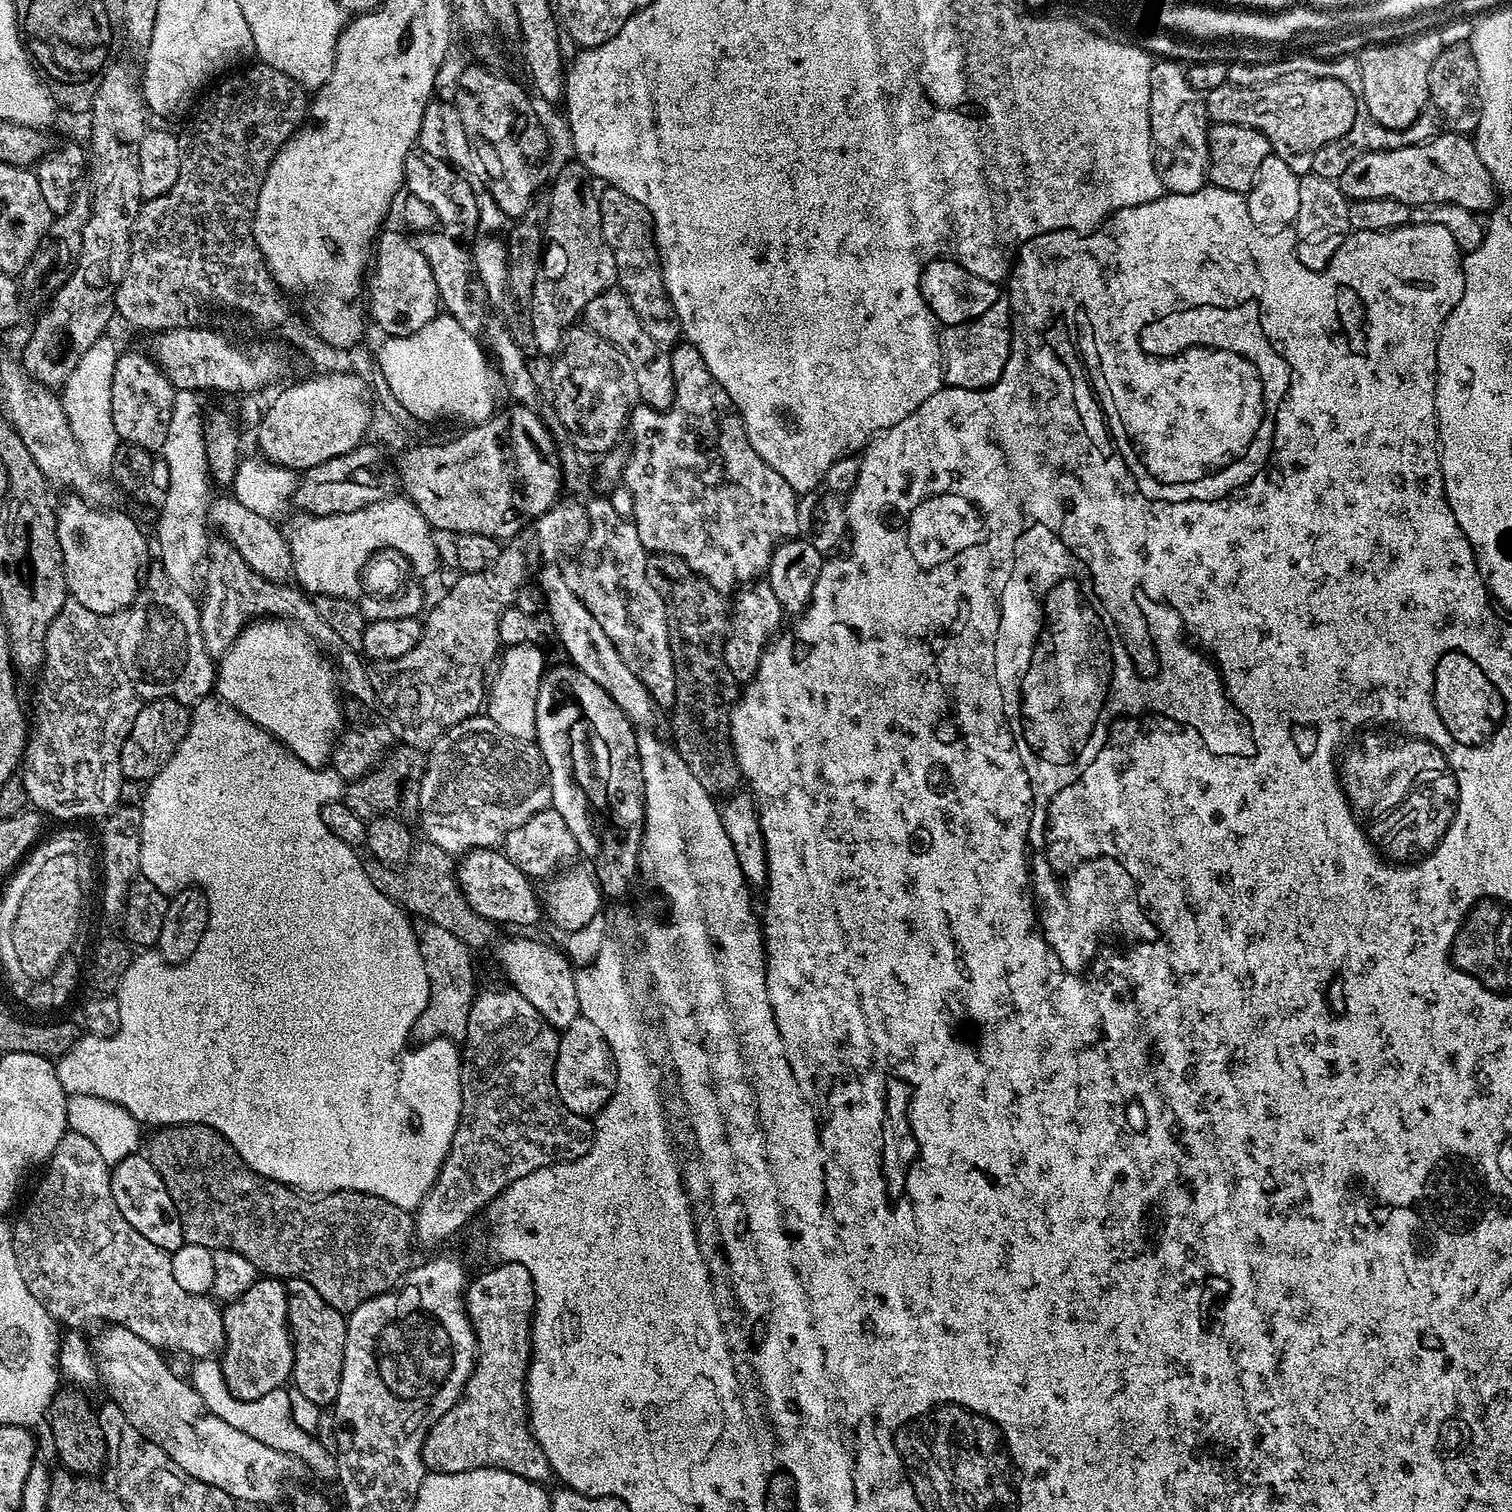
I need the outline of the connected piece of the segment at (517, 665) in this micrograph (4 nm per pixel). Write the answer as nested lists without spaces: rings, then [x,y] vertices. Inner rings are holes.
[[[509,644],[503,649],[498,660],[500,669],[496,672],[496,681],[493,684],[491,681],[486,696],[486,715],[506,734],[530,741],[536,739],[536,703],[540,680],[546,671],[544,656],[534,644]]]

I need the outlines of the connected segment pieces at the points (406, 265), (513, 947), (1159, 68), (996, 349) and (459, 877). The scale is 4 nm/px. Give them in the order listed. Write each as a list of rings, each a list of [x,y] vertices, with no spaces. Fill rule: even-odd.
[[[381,231],[374,245],[374,259],[370,265],[370,275],[366,280],[366,312],[378,327],[384,331],[385,337],[409,336],[422,326],[426,326],[441,311],[438,286],[434,282],[434,274],[430,262],[422,256],[422,250],[418,250],[411,239],[408,240],[400,232]]]
[[[512,936],[497,943],[496,960],[502,971],[508,975],[507,983],[515,988],[538,1014],[557,1030],[568,1027],[576,1016],[580,1015],[578,992],[576,990],[576,972],[571,962],[559,947],[543,944],[540,940],[531,940],[528,936]]]
[[[1157,59],[1150,70],[1150,130],[1152,131],[1152,153],[1154,170],[1162,182],[1165,193],[1194,194],[1205,187],[1208,178],[1208,129],[1210,121],[1204,105],[1204,96],[1190,86],[1185,65],[1175,64],[1172,60]]]
[[[1001,296],[980,316],[945,329],[942,338],[945,385],[960,389],[982,389],[996,384],[1005,370],[1011,348],[1011,312],[1007,297]]]
[[[475,848],[463,853],[456,865],[456,880],[460,884],[466,902],[470,902],[473,912],[482,914],[482,918],[491,920],[493,925],[536,924],[540,916],[542,920],[542,900],[538,892],[536,896],[535,890],[532,889],[533,881],[525,872],[518,870],[518,866],[514,866],[514,862],[510,862],[510,858],[506,858],[503,851],[496,848]]]

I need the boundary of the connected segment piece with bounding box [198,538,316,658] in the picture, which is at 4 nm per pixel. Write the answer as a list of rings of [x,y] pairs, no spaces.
[[[223,538],[213,539],[206,549],[206,569],[208,573],[202,576],[202,588],[204,584],[204,597],[199,597],[200,633],[202,642],[206,646],[208,655],[219,658],[225,650],[236,640],[236,635],[248,624],[257,618],[300,618],[296,616],[316,616],[316,605],[295,583],[277,582],[267,580],[262,574],[258,574],[250,568],[246,558],[238,554],[238,550]]]

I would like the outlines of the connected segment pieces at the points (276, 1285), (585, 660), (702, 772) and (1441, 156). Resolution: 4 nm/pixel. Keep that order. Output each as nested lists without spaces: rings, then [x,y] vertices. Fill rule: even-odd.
[[[257,1278],[254,1286],[223,1309],[224,1346],[218,1356],[220,1370],[230,1394],[239,1400],[257,1400],[285,1387],[292,1374],[292,1334],[288,1331],[288,1290],[280,1278]]]
[[[544,562],[539,565],[538,583],[544,595],[545,615],[549,616],[552,626],[567,654],[565,656],[573,667],[576,667],[588,678],[594,680],[610,694],[611,698],[624,713],[628,720],[638,726],[646,726],[656,714],[656,707],[642,682],[634,677],[615,649],[613,642],[602,631],[602,626],[595,621],[586,606],[578,600],[574,590],[566,583],[561,565],[556,562]]]
[[[660,554],[656,568],[666,570],[668,578],[682,580],[682,588],[692,592],[675,594],[688,604],[688,608],[672,608],[676,624],[688,616],[688,628],[680,628],[676,636],[668,636],[672,661],[676,667],[676,701],[670,709],[672,736],[677,754],[690,766],[690,774],[702,782],[702,786],[714,798],[724,798],[741,787],[740,767],[732,745],[732,706],[738,699],[738,683],[723,658],[724,640],[729,632],[729,609],[725,597],[714,586],[704,588],[704,580],[696,584],[692,576],[684,576],[690,568],[677,556]],[[692,620],[700,620],[704,628],[692,628]]]
[[[1441,131],[1432,139],[1420,144],[1402,146],[1400,149],[1384,149],[1364,153],[1354,159],[1339,178],[1339,186],[1349,201],[1362,198],[1394,198],[1409,206],[1418,204],[1453,204],[1477,214],[1491,213],[1498,203],[1496,183],[1490,170],[1482,162],[1475,143],[1467,135],[1458,132]]]

